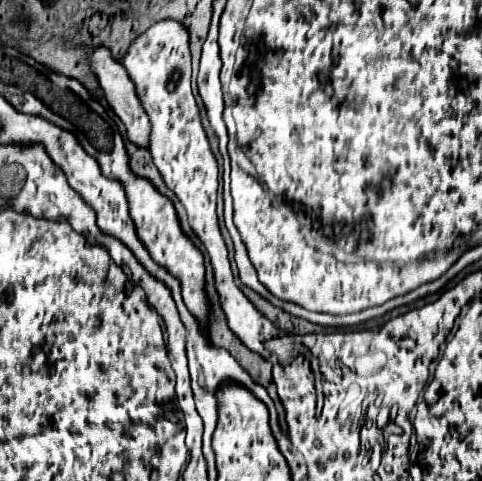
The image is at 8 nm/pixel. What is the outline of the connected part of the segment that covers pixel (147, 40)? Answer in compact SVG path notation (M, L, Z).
M163 20L153 24L143 36L139 36L123 58L123 66L137 86L137 96L151 120L151 156L161 172L167 188L179 198L187 210L187 220L191 230L203 242L215 276L215 288L219 292L221 308L227 316L231 332L259 356L267 356L269 362L275 362L275 354L267 352L265 340L277 338L277 328L247 300L247 296L237 288L227 258L227 246L219 232L215 200L217 200L217 160L211 152L207 134L201 124L199 108L191 92L191 54L189 54L189 32L181 28L175 20Z

